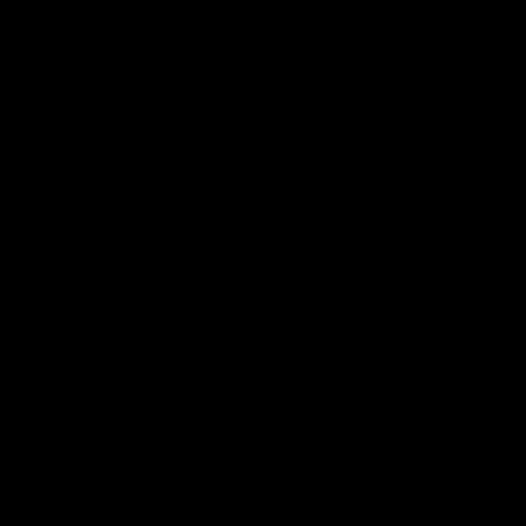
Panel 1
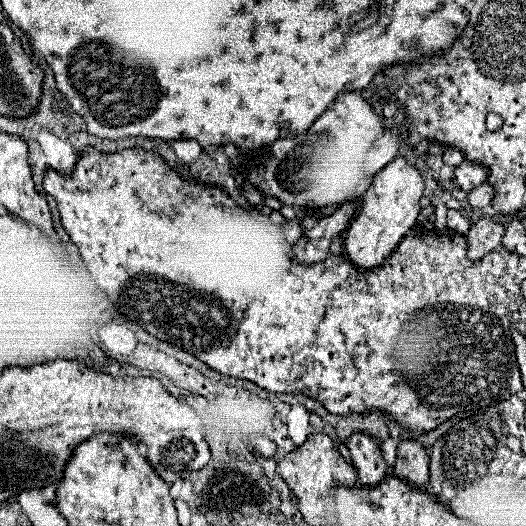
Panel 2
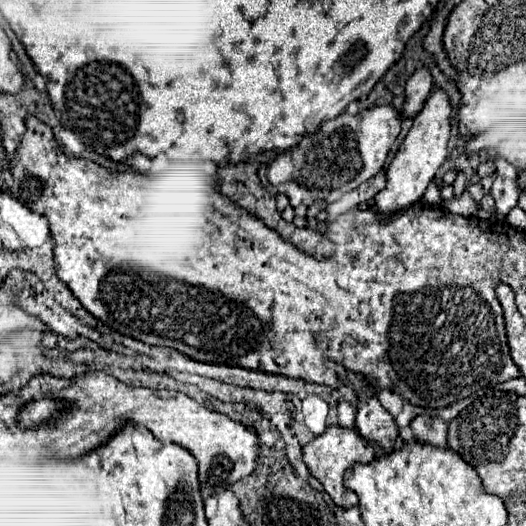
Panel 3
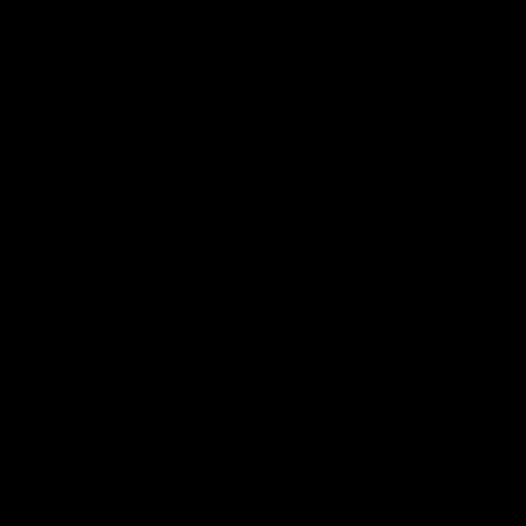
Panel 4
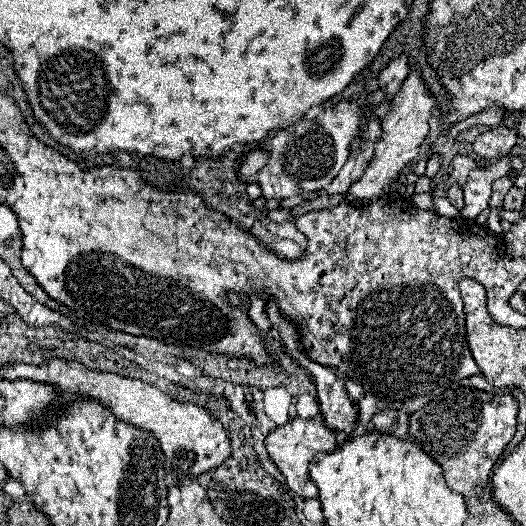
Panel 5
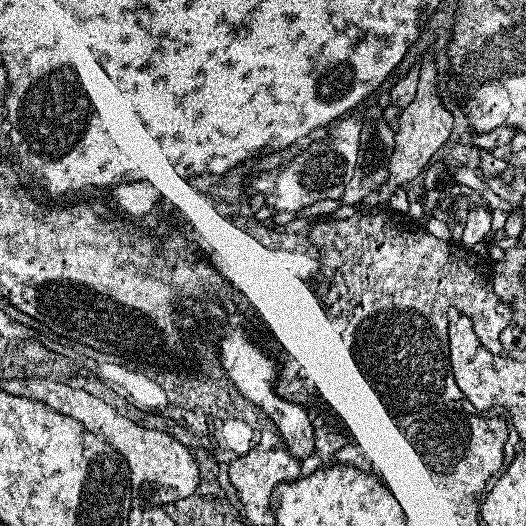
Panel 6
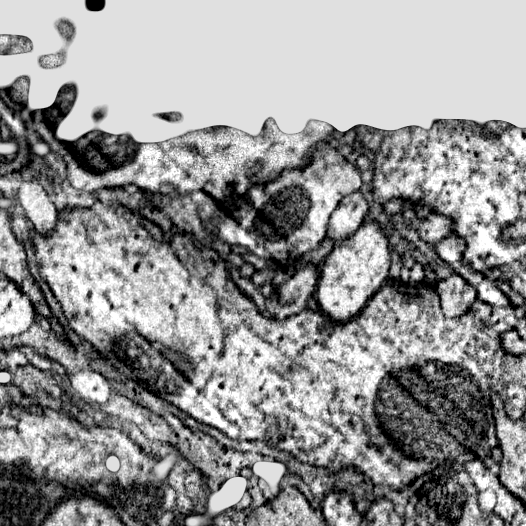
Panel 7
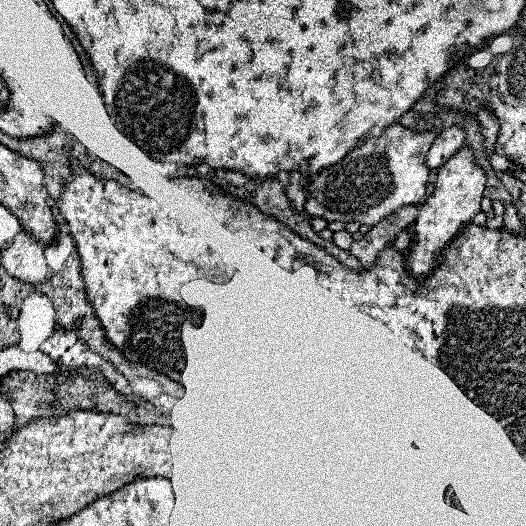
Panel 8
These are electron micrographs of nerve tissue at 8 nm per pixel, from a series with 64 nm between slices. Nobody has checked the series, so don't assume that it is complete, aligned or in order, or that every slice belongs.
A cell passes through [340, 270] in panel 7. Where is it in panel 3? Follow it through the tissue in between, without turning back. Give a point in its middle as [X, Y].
[423, 151]

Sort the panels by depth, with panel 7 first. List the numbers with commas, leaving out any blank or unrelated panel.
7, 2, 8, 3, 5, 6

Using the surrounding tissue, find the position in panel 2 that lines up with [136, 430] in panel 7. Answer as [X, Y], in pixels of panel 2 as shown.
[161, 383]

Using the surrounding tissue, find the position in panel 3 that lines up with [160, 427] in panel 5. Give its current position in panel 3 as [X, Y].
[199, 436]

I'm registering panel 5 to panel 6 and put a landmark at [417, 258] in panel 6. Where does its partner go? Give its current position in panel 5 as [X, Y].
[419, 234]

